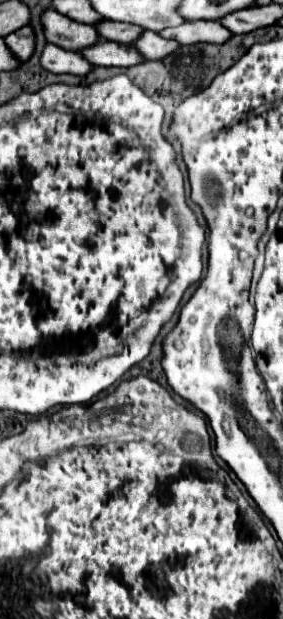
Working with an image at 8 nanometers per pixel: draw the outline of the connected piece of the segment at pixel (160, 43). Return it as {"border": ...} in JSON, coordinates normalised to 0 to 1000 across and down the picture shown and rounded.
{"border":[[[512,48],[491,55],[491,61],[470,68],[470,74],[477,74],[477,81],[491,81],[491,87],[512,97],[569,97],[590,87],[604,87],[633,71],[618,65],[569,61],[562,55],[548,55],[534,48]]]}

